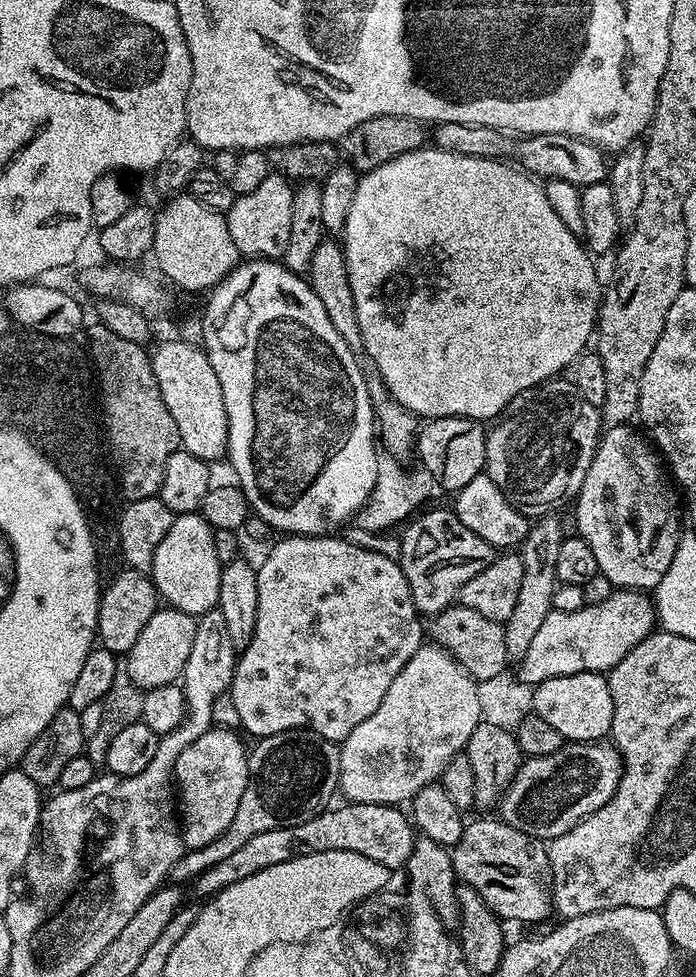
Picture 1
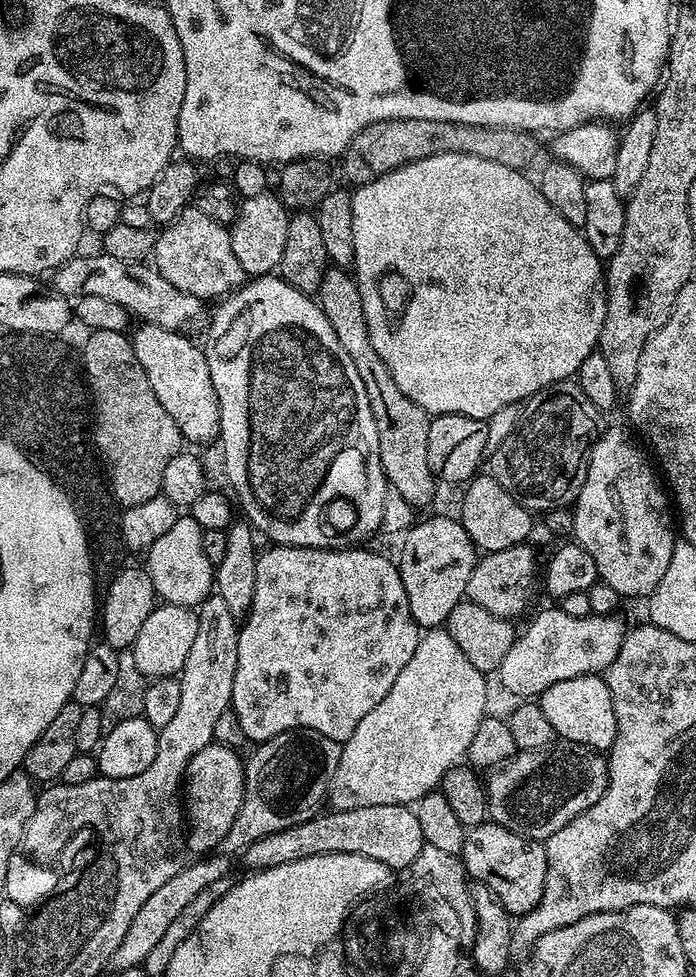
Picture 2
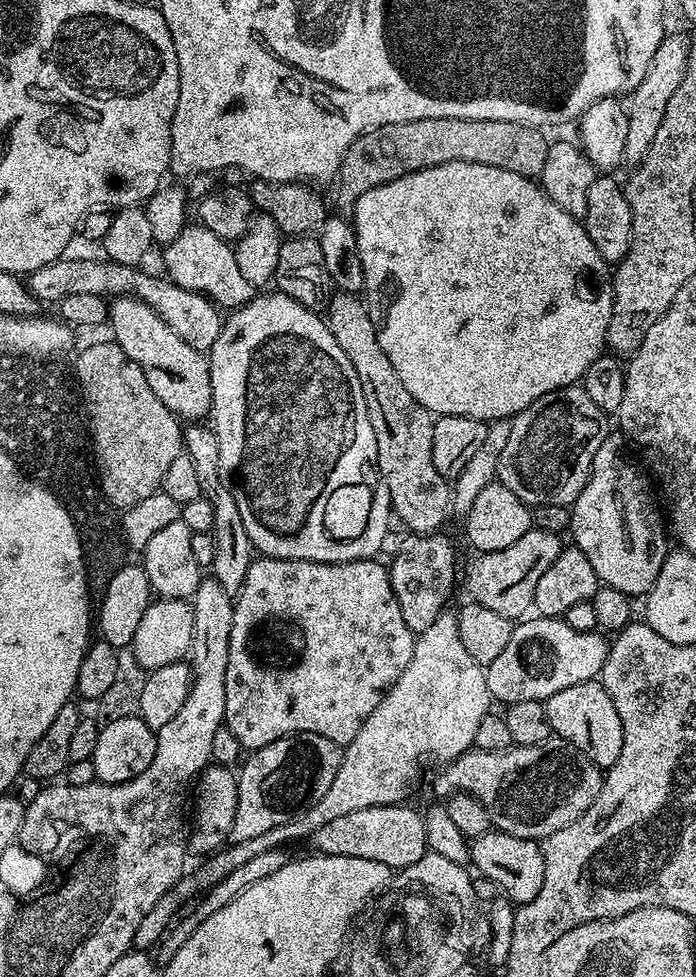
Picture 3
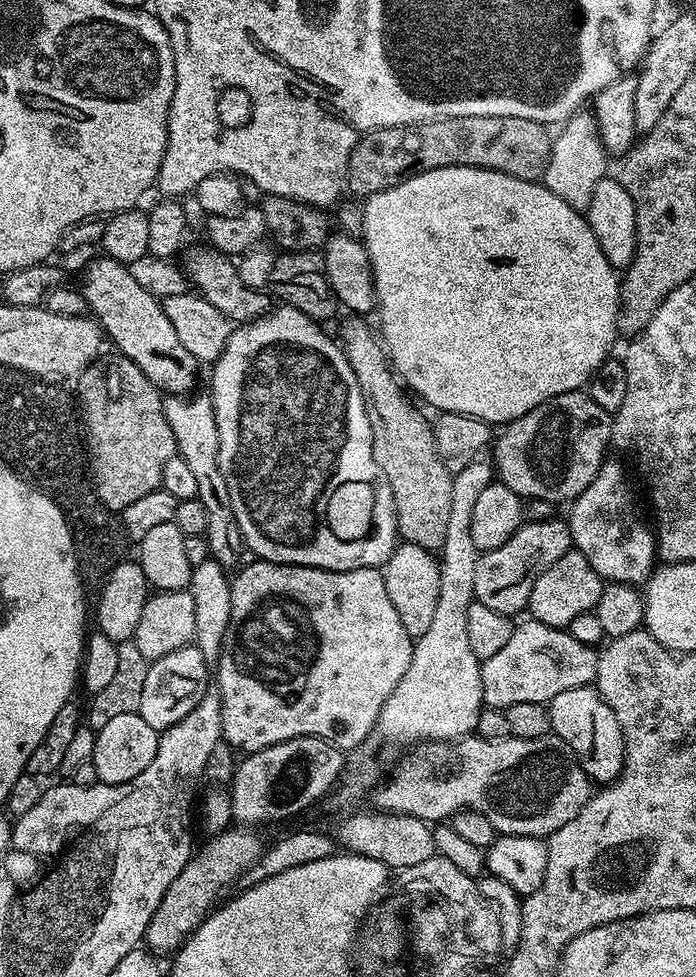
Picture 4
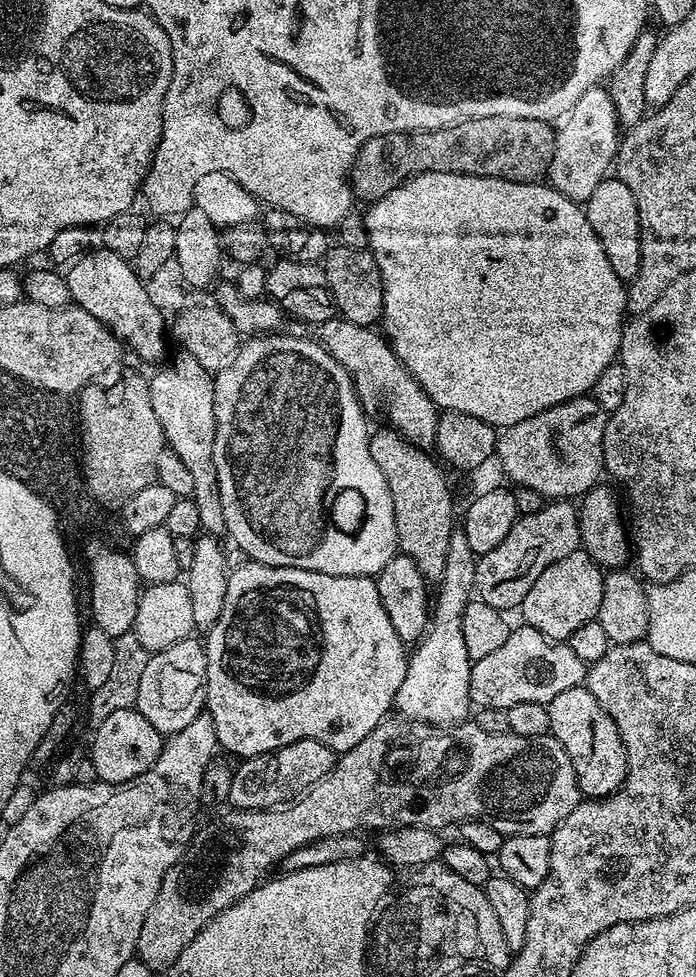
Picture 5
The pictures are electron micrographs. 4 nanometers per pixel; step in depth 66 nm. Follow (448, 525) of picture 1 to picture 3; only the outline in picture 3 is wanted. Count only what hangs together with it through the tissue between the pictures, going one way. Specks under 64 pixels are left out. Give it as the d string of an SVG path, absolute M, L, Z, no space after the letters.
M408 534L401 542L396 557L390 563L392 589L398 598L398 607L402 609L402 619L410 626L413 634L428 629L438 618L440 612L449 607L448 599L452 596L452 587L456 584L456 548L444 537L444 534Z

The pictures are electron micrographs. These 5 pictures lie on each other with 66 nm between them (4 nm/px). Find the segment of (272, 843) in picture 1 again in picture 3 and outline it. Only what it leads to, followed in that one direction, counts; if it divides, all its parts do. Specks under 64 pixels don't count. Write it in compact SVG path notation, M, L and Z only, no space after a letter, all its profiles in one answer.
M407 803L387 804L386 806L370 806L366 810L354 810L350 814L341 814L324 826L319 826L310 837L311 851L321 856L345 856L346 858L366 858L370 862L382 862L382 866L393 870L403 870L414 866L418 858L428 853L426 842L426 826L424 817L418 811L407 808Z

